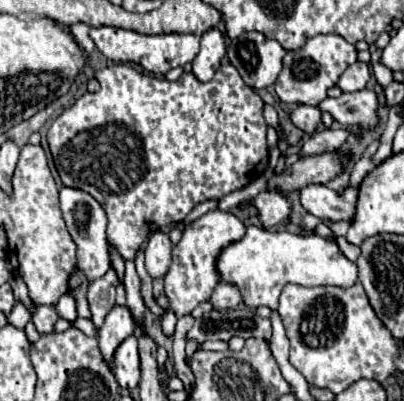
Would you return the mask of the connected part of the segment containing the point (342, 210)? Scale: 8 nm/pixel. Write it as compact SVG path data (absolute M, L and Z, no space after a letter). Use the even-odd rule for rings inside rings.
M308 185L300 191L302 207L322 221L352 221L358 201L358 189L328 189L326 185Z

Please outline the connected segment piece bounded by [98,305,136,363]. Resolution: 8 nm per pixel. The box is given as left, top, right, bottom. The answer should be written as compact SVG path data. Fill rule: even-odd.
M116 305L112 307L112 311L106 315L104 319L104 325L100 327L100 335L98 335L98 341L100 341L100 351L106 359L106 363L112 363L112 353L114 349L134 333L136 329L136 323L128 311L128 307L122 307L122 305Z

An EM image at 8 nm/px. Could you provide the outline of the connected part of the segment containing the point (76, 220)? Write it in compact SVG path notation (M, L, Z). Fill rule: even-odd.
M62 187L60 189L60 209L64 213L66 227L78 245L78 267L84 273L88 273L90 281L98 279L100 275L106 275L110 267L110 257L108 257L110 245L108 245L106 231L104 231L106 215L100 203L96 203L96 199L92 199L92 195L88 195L86 191L76 191L74 187Z

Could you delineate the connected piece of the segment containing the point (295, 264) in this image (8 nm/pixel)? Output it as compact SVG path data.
M250 225L244 239L228 245L218 257L218 273L224 283L234 283L240 287L244 303L248 307L266 305L272 311L278 309L278 295L284 285L300 283L308 287L334 285L334 287L352 287L358 283L358 265L344 257L334 239L324 239L316 233L302 235L290 231L268 231L264 227Z

